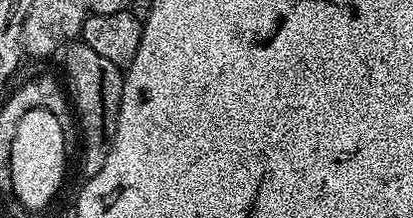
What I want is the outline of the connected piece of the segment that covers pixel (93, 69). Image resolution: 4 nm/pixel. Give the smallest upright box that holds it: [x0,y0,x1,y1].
[64,41,124,177]

